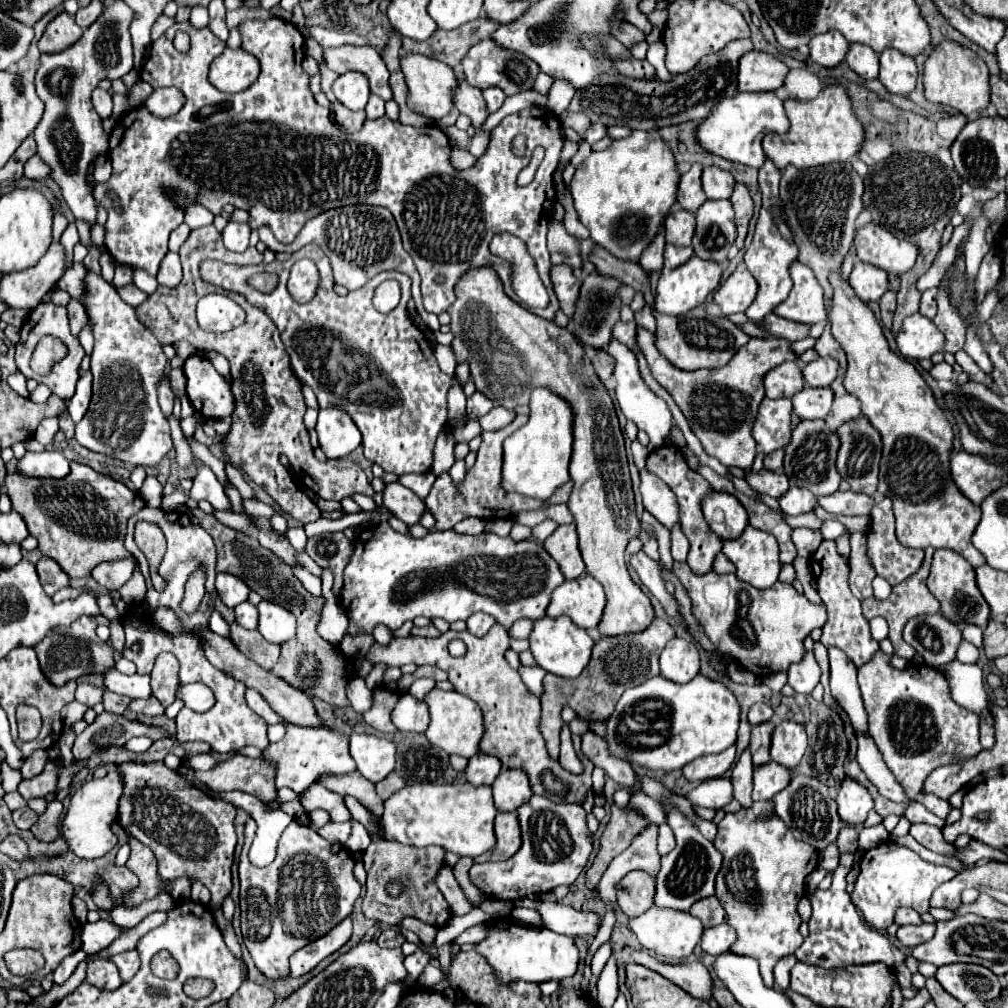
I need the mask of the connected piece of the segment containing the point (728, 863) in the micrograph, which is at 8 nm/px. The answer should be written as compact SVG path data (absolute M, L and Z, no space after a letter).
M771 799L753 803L749 809L741 809L737 813L727 813L717 827L719 831L713 845L723 855L723 863L717 873L715 897L727 911L727 923L731 923L731 927L737 931L737 941L731 951L755 957L759 961L765 985L773 987L773 967L777 959L787 953L795 953L795 949L803 943L803 937L799 933L801 917L797 913L797 903L801 897L805 897L805 877L817 867L819 853L811 845L797 841L791 835L791 831L775 815Z

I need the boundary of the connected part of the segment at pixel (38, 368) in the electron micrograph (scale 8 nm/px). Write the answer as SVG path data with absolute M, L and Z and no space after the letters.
M43 337L39 341L39 345L35 347L33 351L33 357L31 357L31 369L39 375L47 375L51 365L59 359L63 359L67 355L67 345L61 343L57 337Z

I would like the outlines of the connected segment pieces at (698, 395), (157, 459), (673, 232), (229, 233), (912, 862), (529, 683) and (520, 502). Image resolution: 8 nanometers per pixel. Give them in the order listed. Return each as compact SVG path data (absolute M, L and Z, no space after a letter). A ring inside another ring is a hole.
M637 327L637 347L645 355L649 369L657 383L661 383L675 403L679 405L681 413L687 417L691 431L701 441L703 449L717 457L723 465L749 469L755 459L755 439L753 439L753 425L759 411L759 405L765 397L763 389L763 375L785 361L797 361L799 357L791 349L791 341L787 339L751 339L735 357L719 369L699 369L699 371L681 371L671 365L655 347L655 335Z
M93 271L87 275L87 297L81 303L89 313L95 335L91 353L93 397L89 413L75 425L75 439L95 453L109 455L133 467L157 467L173 447L169 423L157 403L155 391L167 367L163 347L153 333L137 321L135 309L119 297L117 289ZM113 405L121 405L121 409L113 411ZM95 407L99 407L99 415L93 413Z
M675 209L665 219L665 239L671 245L687 247L695 231L695 215L683 209Z
M229 221L227 227L223 229L225 247L231 251L245 251L249 247L249 233L251 233L251 229L247 223Z
M883 841L881 845L863 853L861 873L855 881L851 901L861 911L867 925L871 925L873 929L887 929L893 923L895 911L899 907L911 907L919 913L927 913L931 893L955 875L957 871L951 867L927 863L915 851L895 845L893 841Z
M521 667L519 675L521 675L521 681L525 683L525 687L535 697L543 695L543 677L545 677L545 671L541 667Z
M517 415L515 421L499 431L485 431L483 433L483 441L481 447L477 451L477 461L473 465L473 469L465 475L465 481L461 483L461 487L455 487L449 479L447 473L439 475L437 481L433 483L433 489L429 493L429 497L425 499L425 505L429 507L429 511L435 515L437 525L435 529L451 529L457 521L465 519L465 517L479 517L479 519L511 519L515 517L519 511L527 511L527 509L541 509L543 501L535 501L523 495L515 495L515 493L507 493L501 487L501 445L505 441L505 437L509 437L513 431L517 431L519 427L523 427L527 423L525 415Z

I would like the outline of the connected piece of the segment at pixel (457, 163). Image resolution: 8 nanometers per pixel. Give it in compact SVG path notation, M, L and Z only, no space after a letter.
M453 149L451 151L451 165L455 169L467 169L467 167L473 167L475 165L475 157L469 153L469 151L461 151L461 149Z

